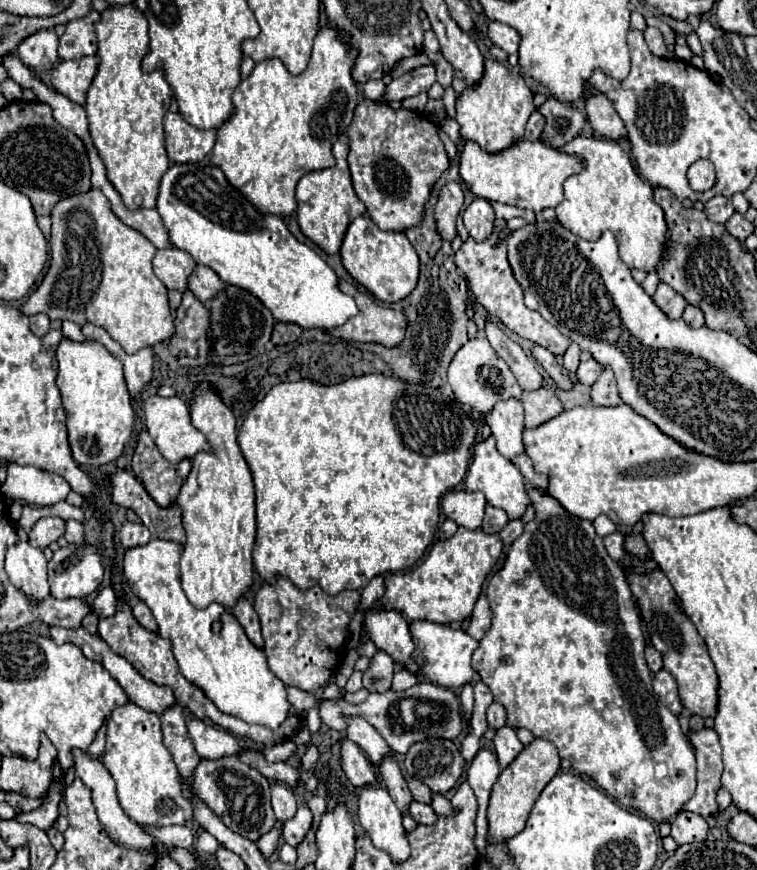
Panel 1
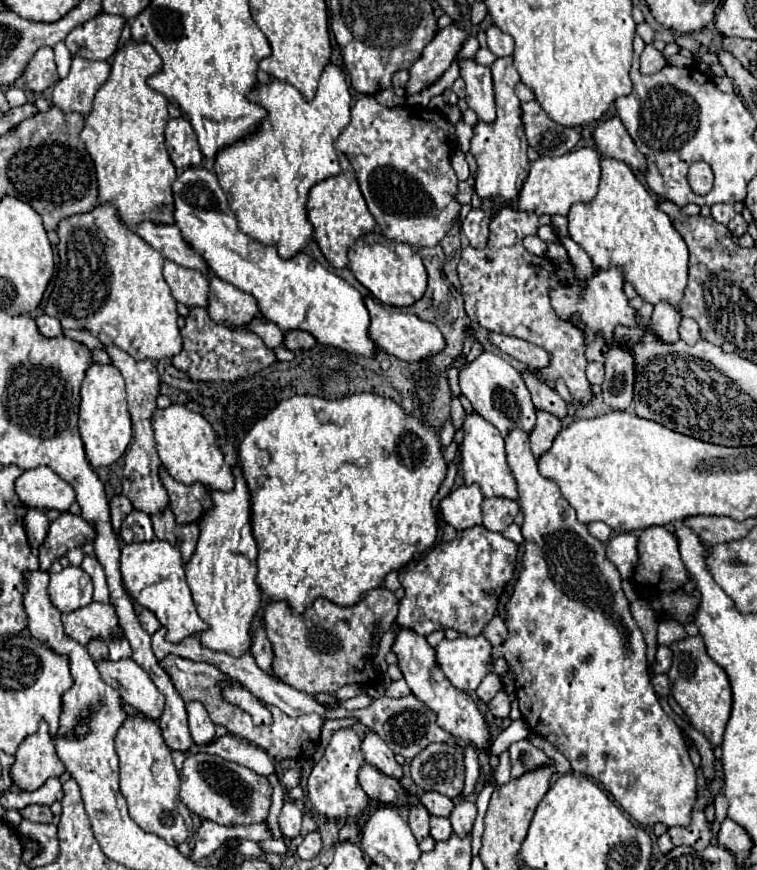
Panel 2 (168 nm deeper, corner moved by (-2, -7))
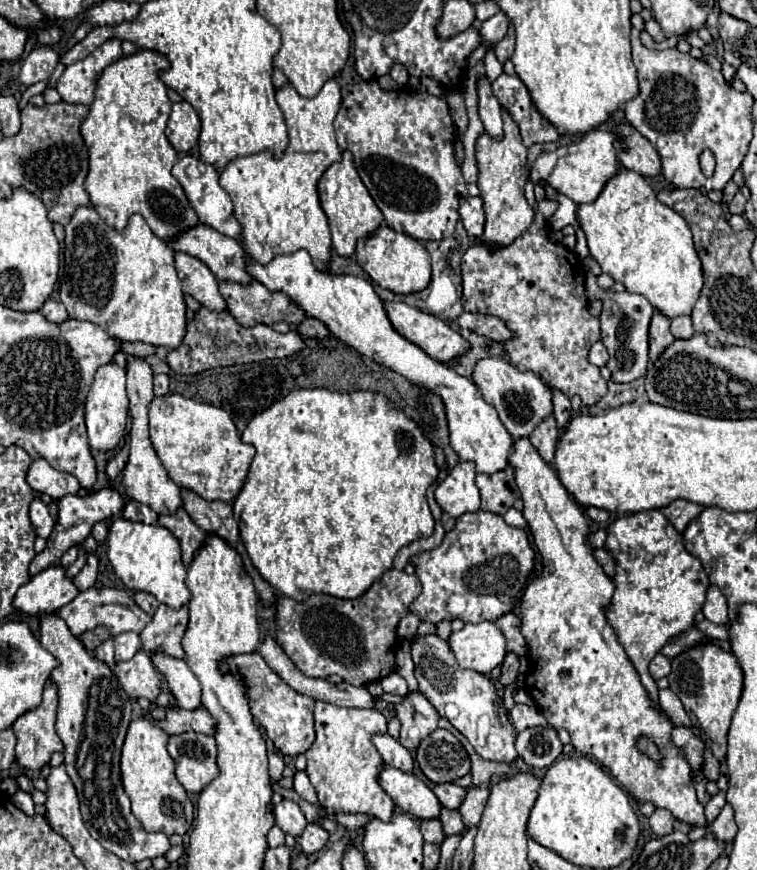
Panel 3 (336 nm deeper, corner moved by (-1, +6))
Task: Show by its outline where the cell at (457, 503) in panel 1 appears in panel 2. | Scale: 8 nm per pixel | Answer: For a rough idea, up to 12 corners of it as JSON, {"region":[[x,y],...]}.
{"region":[[477,483],[441,499],[445,523],[457,531],[481,525]]}

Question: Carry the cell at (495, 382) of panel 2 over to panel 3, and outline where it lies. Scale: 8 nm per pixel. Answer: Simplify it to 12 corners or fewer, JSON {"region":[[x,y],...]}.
{"region":[[508,358],[472,380],[514,440],[552,414],[550,388]]}

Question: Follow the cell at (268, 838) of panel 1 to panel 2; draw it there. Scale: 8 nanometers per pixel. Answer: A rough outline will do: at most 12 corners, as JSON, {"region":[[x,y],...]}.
{"region":[[275,773],[269,779],[273,803],[267,823],[273,837],[281,837],[277,817],[285,803],[285,789]]}

